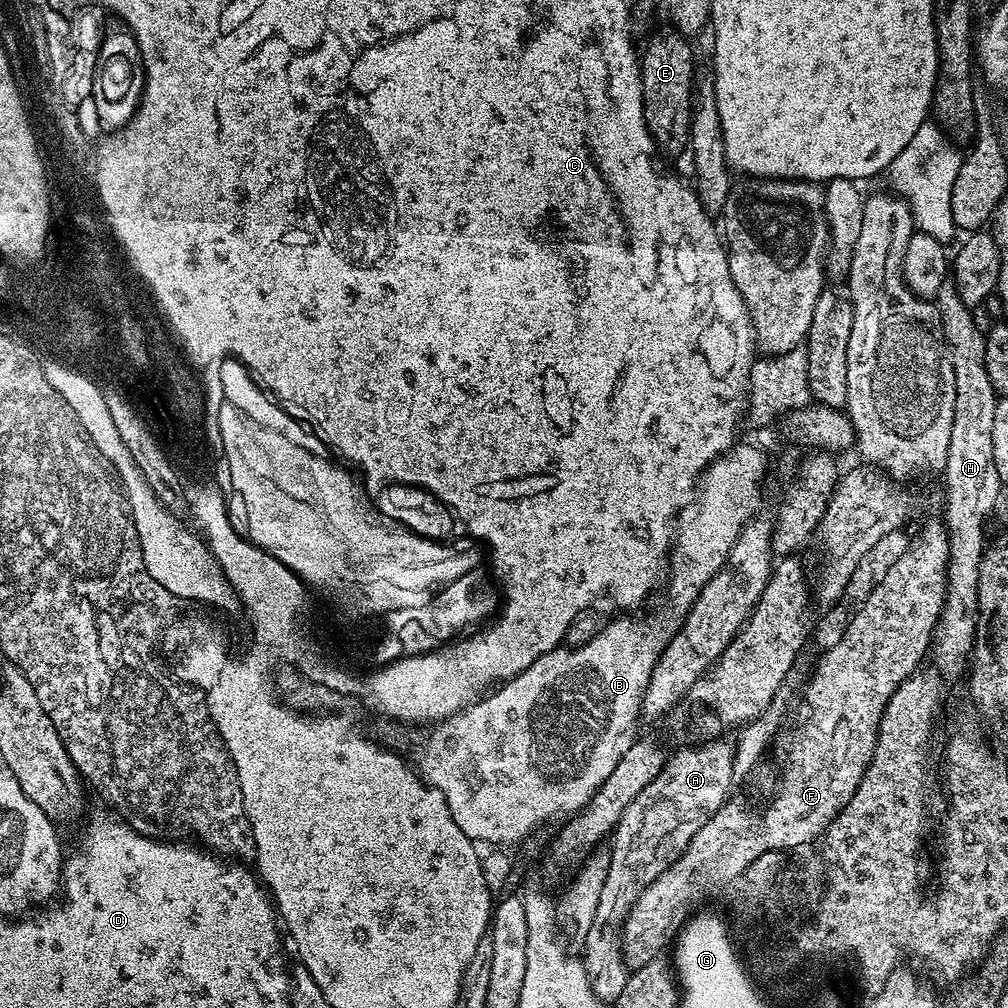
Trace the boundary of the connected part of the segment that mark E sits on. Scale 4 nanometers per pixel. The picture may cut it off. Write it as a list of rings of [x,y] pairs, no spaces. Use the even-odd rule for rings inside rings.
[[[676,30],[660,32],[648,42],[648,49],[643,49],[640,56],[640,77],[642,78],[642,92],[644,94],[644,117],[648,133],[652,135],[655,147],[670,155],[676,156],[680,151],[687,149],[690,144],[690,129],[694,113],[694,81],[696,64],[692,61],[692,48],[688,45],[689,37]]]

